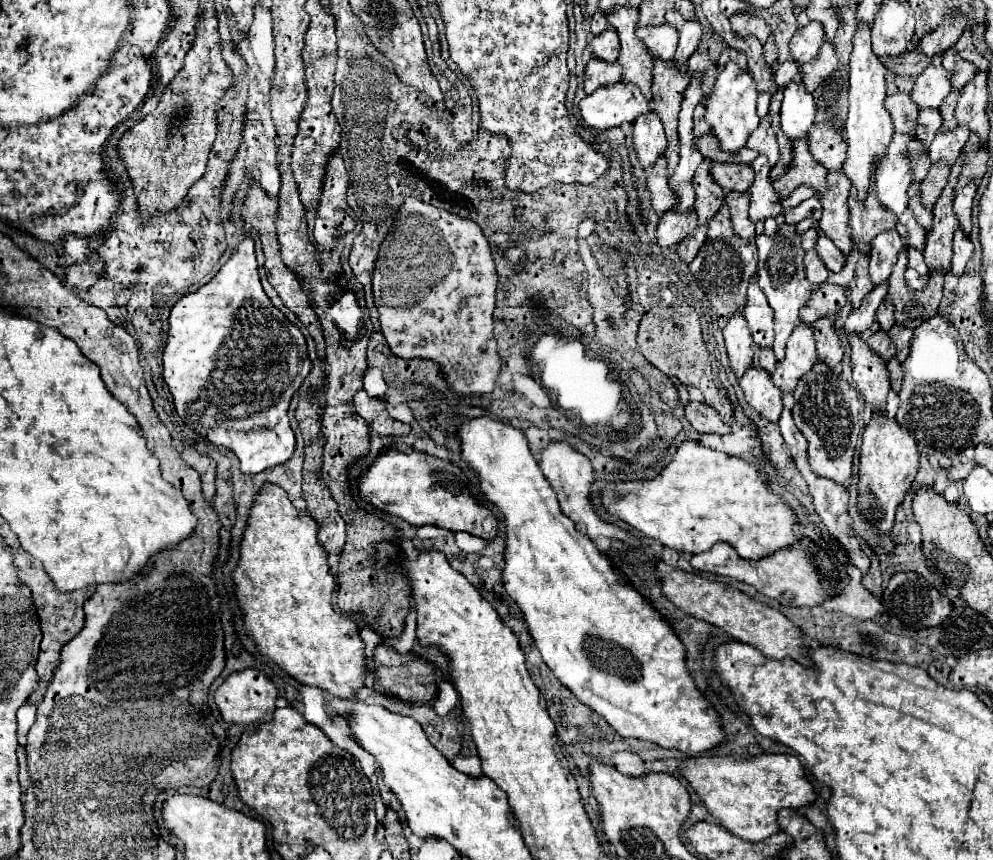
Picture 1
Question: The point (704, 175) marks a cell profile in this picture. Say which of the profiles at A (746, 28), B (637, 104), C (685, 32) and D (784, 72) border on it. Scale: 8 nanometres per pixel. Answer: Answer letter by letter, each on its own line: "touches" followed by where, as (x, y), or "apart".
A: apart
B: apart
C: apart
D: apart

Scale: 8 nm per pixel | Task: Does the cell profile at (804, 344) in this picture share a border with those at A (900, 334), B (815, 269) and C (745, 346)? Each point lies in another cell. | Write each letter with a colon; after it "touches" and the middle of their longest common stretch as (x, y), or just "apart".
A: apart
B: apart
C: apart

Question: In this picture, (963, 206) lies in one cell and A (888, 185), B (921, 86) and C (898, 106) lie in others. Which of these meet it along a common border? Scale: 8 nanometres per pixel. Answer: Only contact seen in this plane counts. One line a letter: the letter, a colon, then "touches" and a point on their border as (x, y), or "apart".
A: apart
B: apart
C: apart

